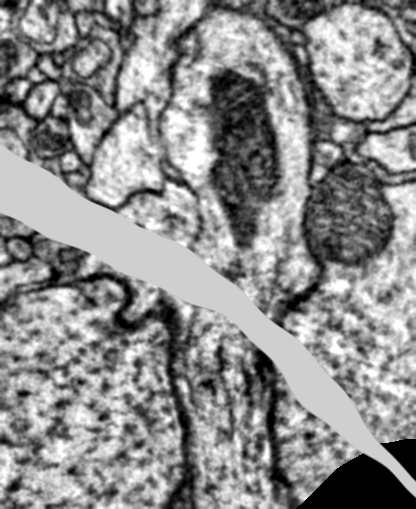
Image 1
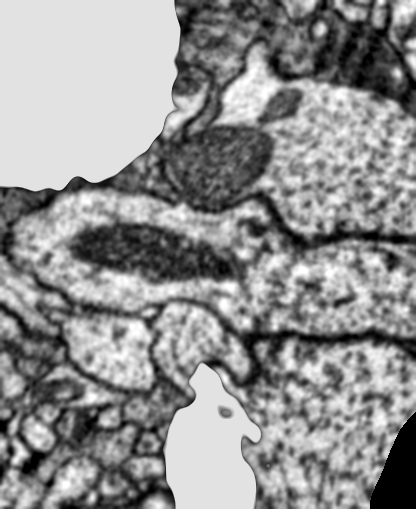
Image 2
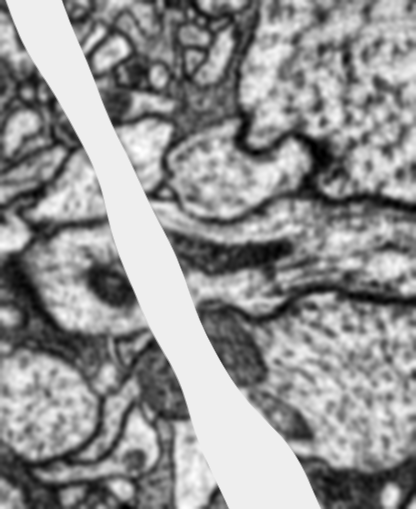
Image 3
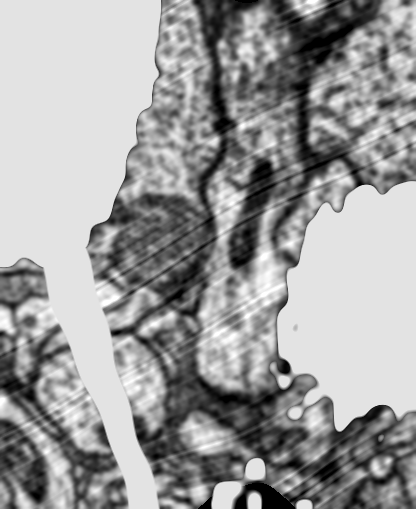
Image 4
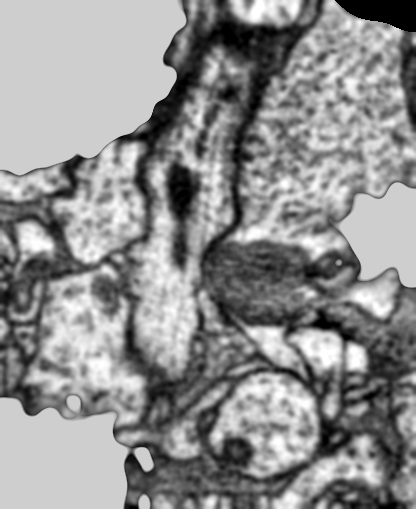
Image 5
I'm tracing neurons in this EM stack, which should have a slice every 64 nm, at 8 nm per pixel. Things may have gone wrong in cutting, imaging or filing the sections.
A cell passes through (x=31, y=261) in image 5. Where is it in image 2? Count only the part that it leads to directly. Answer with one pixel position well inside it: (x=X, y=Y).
(x=63, y=386)

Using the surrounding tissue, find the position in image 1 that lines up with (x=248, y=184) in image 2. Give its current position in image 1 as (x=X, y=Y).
(x=331, y=248)

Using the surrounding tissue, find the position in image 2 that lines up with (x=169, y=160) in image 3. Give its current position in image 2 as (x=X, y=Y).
(x=155, y=345)

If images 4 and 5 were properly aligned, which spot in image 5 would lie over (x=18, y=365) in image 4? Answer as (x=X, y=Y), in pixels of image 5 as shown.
(x=335, y=407)

